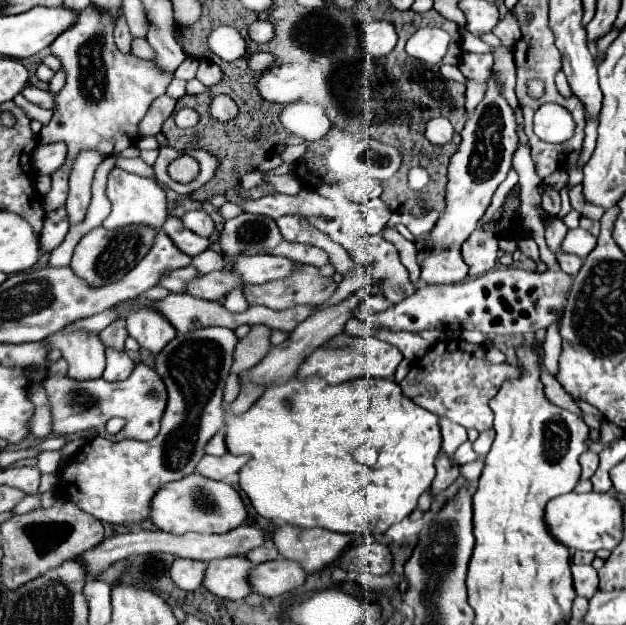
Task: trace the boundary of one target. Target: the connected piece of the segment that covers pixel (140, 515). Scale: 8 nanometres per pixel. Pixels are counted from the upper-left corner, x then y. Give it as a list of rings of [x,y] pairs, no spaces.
[[[197,328],[187,334],[177,334],[157,356],[155,356],[155,370],[163,378],[169,400],[163,414],[161,432],[157,438],[149,442],[139,440],[121,440],[111,442],[107,438],[93,438],[81,448],[75,458],[69,460],[67,468],[61,474],[61,482],[65,486],[65,494],[73,500],[81,510],[93,514],[97,520],[109,524],[129,524],[129,522],[143,522],[149,516],[149,502],[153,494],[171,480],[181,480],[183,476],[195,472],[197,462],[205,456],[205,444],[223,428],[225,424],[225,410],[223,410],[223,388],[229,376],[229,368],[233,364],[233,352],[239,338],[229,328]]]

